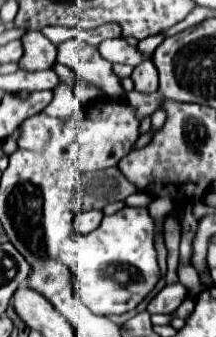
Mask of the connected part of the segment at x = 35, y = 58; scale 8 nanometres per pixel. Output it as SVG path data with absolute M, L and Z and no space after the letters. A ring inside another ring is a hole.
M29 30L21 38L21 42L23 42L25 52L19 60L19 66L29 72L39 70L39 64L45 64L45 50L57 50L55 44L51 44L41 32L33 32L33 30Z

